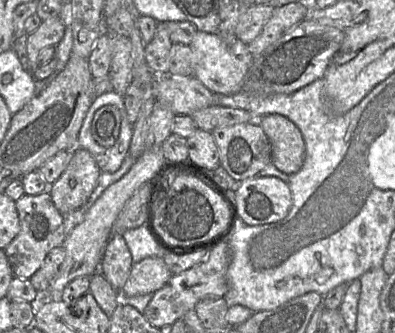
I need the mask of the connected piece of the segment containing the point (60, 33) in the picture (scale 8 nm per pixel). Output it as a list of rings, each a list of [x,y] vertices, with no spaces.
[[[60,17],[50,18],[41,22],[39,28],[27,37],[27,53],[29,71],[33,73],[39,67],[38,55],[47,46],[57,46],[65,34],[65,25]]]

